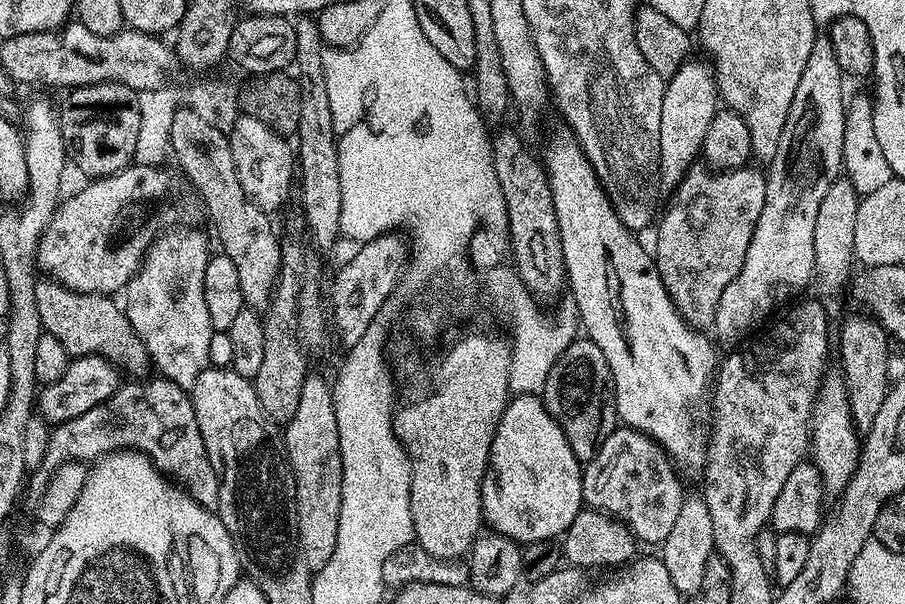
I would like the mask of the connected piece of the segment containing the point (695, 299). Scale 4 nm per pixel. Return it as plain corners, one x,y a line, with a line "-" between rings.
752,166
720,170
715,174
707,167
699,167
690,167
680,181
680,187
675,189
674,196
680,204
674,205
660,220
654,259
676,313
690,327
708,330
716,323
716,307
722,298
722,290
738,278
742,262
746,262
746,250
750,250
750,238
754,238
754,226
758,222
758,214
762,214
762,202
766,202
766,176
763,171
755,172

